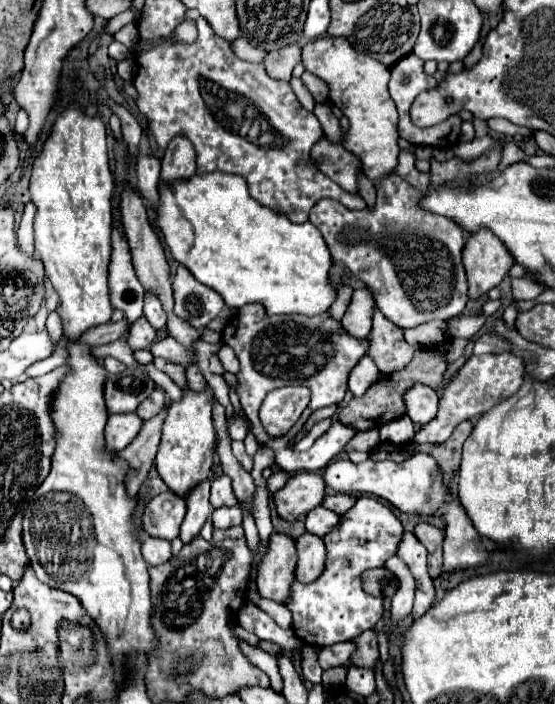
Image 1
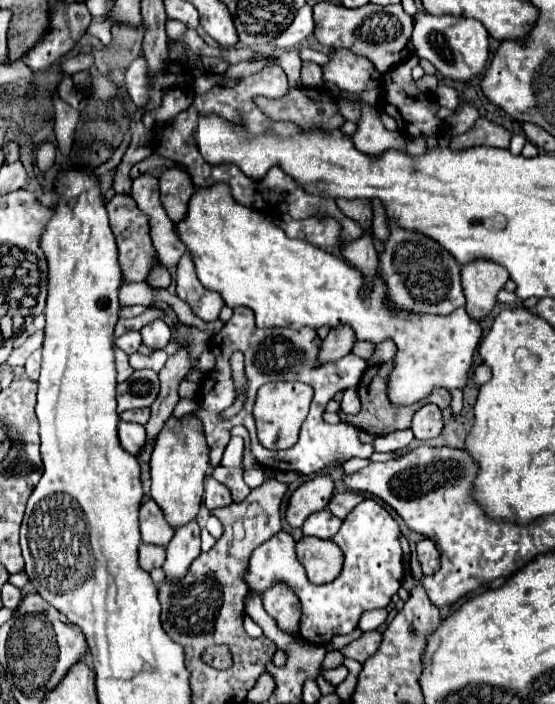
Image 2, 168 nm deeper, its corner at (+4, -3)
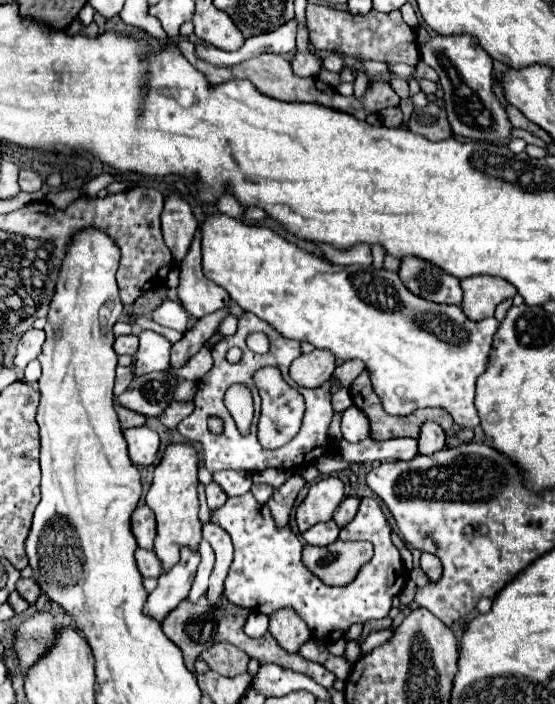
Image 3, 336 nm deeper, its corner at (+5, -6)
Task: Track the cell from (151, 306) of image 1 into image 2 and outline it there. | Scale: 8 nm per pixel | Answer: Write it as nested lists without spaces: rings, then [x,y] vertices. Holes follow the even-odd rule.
[[[154,321],[146,327],[140,329],[142,333],[142,343],[150,349],[150,351],[158,351],[158,349],[164,349],[170,339],[172,339],[172,329],[168,323],[164,321]]]

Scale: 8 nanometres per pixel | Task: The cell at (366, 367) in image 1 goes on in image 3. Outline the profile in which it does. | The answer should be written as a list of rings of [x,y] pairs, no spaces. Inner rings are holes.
[[[349,406],[341,418],[341,430],[347,442],[361,442],[369,438],[369,420],[357,406]]]

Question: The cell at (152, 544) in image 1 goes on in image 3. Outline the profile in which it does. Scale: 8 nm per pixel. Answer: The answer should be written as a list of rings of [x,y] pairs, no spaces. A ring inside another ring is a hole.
[[[139,548],[135,552],[135,558],[137,558],[137,566],[139,566],[139,572],[143,576],[159,576],[161,574],[161,560],[157,558],[155,552],[149,552],[149,550],[143,550]]]

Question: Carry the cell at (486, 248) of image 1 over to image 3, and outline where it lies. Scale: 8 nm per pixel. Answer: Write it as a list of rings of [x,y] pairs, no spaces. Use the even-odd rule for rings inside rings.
[[[471,276],[461,280],[463,288],[463,312],[469,320],[481,320],[493,316],[499,302],[513,298],[517,290],[507,280],[495,276]]]

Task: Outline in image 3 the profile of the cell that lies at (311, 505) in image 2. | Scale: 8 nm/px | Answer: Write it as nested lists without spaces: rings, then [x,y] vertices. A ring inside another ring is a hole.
[[[327,476],[321,478],[317,484],[313,484],[309,488],[309,494],[297,506],[295,512],[299,532],[309,530],[317,522],[327,522],[337,510],[343,494],[345,494],[343,482],[337,476]]]

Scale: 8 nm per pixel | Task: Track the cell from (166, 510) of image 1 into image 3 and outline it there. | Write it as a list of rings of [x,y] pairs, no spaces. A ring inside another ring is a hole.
[[[139,506],[133,516],[131,516],[131,530],[137,538],[137,544],[145,550],[153,548],[155,536],[157,536],[157,524],[155,524],[155,514],[149,506]]]

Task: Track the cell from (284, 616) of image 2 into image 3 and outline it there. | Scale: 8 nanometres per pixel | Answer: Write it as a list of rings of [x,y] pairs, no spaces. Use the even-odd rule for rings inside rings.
[[[281,608],[269,614],[269,632],[287,652],[297,652],[299,646],[311,638],[307,624],[293,608]]]

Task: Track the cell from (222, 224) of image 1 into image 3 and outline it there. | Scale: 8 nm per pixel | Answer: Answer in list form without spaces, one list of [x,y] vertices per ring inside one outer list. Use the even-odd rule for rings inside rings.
[[[211,214],[207,216],[201,224],[199,224],[199,232],[201,232],[201,250],[203,250],[203,274],[207,280],[219,284],[221,288],[225,288],[231,296],[231,300],[235,304],[239,304],[245,312],[255,314],[257,318],[261,318],[263,322],[267,322],[271,328],[275,328],[281,336],[285,338],[293,338],[293,340],[301,340],[301,342],[311,342],[315,348],[327,348],[331,350],[337,358],[341,360],[351,360],[351,358],[361,358],[367,366],[367,370],[371,372],[371,382],[373,382],[373,390],[377,392],[377,396],[383,402],[385,412],[393,414],[393,416],[407,416],[417,408],[445,408],[449,410],[449,414],[453,416],[455,424],[461,428],[475,428],[479,424],[479,416],[477,410],[473,406],[473,398],[475,398],[475,380],[479,374],[485,372],[487,366],[487,358],[489,358],[489,350],[491,350],[491,342],[493,342],[493,334],[497,332],[499,322],[495,318],[483,318],[479,322],[469,320],[463,310],[459,306],[447,306],[447,304],[433,304],[427,300],[421,300],[419,296],[413,296],[399,280],[399,276],[395,272],[389,270],[377,270],[373,266],[363,268],[363,266],[351,266],[351,268],[343,268],[343,266],[333,266],[331,262],[327,262],[321,256],[315,256],[311,252],[301,250],[297,244],[287,242],[285,238],[281,238],[277,232],[273,232],[271,228],[265,226],[251,226],[245,224],[241,220],[229,218],[225,214]]]

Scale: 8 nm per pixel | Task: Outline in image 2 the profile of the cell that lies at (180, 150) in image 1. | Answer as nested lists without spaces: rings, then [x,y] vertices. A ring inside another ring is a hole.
[[[174,167],[174,169],[166,169],[160,175],[160,201],[168,219],[174,225],[182,221],[182,217],[186,217],[186,209],[192,193],[194,193],[194,185],[186,171]]]

